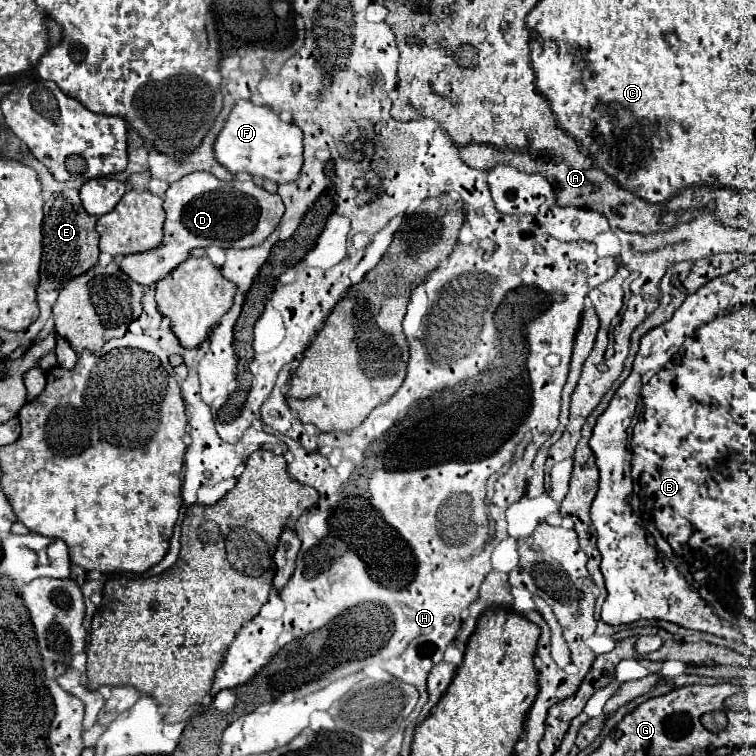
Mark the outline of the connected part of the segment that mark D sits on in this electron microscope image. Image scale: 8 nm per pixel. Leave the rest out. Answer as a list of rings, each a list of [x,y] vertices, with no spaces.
[[[193,172],[169,186],[169,190],[165,192],[163,210],[167,214],[165,226],[163,226],[165,228],[163,242],[153,250],[129,254],[121,262],[121,270],[129,278],[133,278],[135,282],[139,282],[143,286],[153,286],[159,280],[163,280],[165,276],[169,276],[183,260],[187,260],[191,256],[193,248],[207,248],[207,246],[253,248],[253,246],[259,246],[277,228],[277,224],[285,212],[285,206],[283,206],[279,194],[269,194],[267,190],[259,188],[255,182],[235,182],[235,180],[223,182],[223,180],[217,180],[209,172]]]

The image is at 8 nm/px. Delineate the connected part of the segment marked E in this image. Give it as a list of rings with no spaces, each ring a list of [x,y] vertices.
[[[45,204],[43,220],[43,264],[41,284],[43,290],[59,290],[63,284],[85,274],[97,264],[99,236],[95,232],[95,216],[89,216],[81,204]]]

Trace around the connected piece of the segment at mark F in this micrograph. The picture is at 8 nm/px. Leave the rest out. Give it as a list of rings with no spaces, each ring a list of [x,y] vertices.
[[[237,100],[225,126],[213,142],[215,160],[229,172],[247,172],[251,176],[261,176],[277,184],[293,182],[299,176],[303,164],[303,132],[295,124],[283,122],[271,108],[255,106],[249,100]]]

